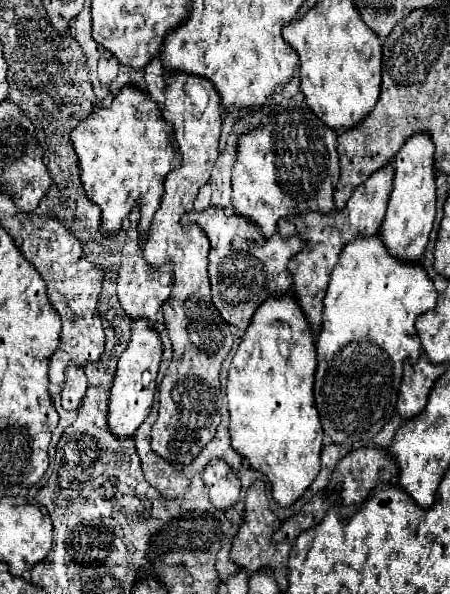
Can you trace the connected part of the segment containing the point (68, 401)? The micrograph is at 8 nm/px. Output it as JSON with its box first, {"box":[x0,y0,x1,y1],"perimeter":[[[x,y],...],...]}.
{"box":[62,366,88,410],"perimeter":[[[68,366],[66,368],[66,382],[62,388],[62,408],[76,410],[86,394],[88,382],[82,366]]]}

